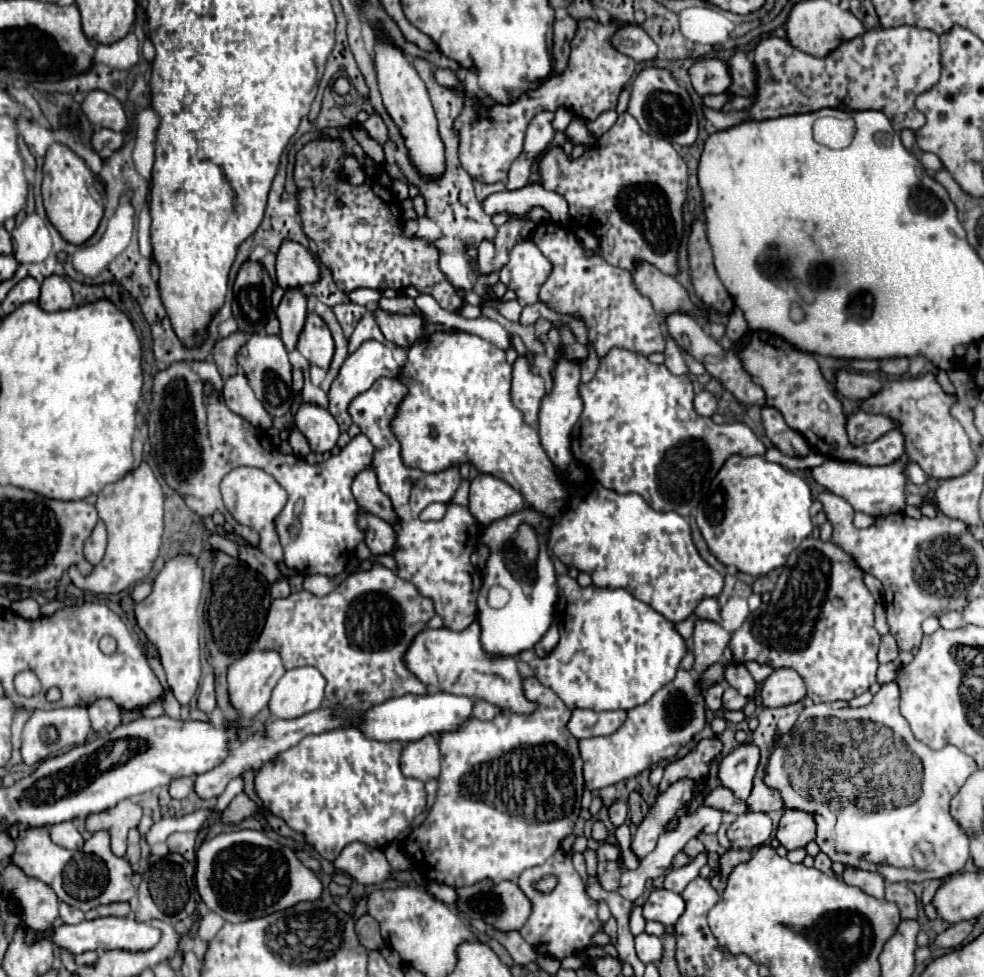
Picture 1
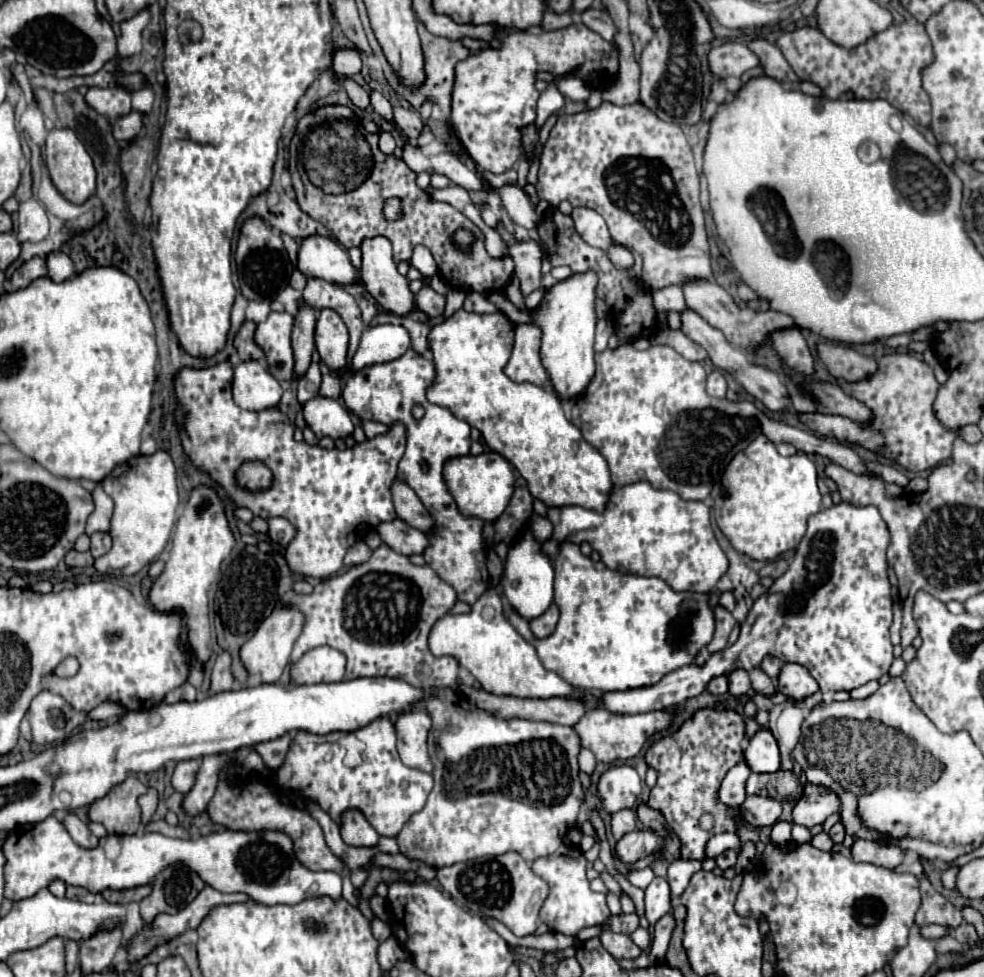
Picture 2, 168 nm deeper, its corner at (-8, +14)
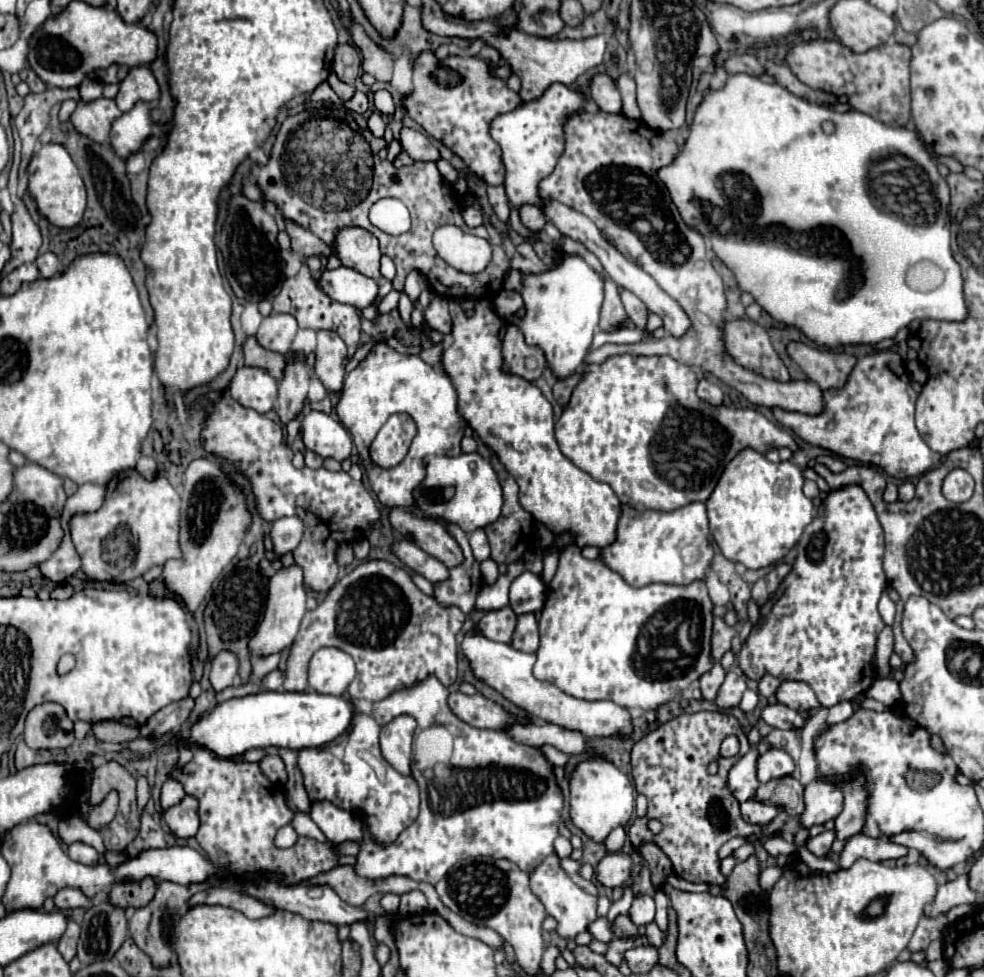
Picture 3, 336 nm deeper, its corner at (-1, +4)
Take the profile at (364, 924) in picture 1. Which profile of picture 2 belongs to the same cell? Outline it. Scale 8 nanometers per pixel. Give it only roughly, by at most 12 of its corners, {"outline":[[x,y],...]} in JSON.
{"outline":[[372,920],[372,934],[378,942],[390,938],[390,928],[384,920]]}

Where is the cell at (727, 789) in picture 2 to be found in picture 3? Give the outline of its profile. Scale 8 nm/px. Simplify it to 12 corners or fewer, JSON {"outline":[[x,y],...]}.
{"outline":[[747,752],[729,772],[731,794],[745,802],[753,798],[759,780],[755,760],[759,752]]}

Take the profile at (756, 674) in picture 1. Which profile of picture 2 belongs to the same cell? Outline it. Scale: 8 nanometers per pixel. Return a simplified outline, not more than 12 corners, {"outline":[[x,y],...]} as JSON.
{"outline":[[772,656],[760,664],[770,678],[780,674],[784,662]]}

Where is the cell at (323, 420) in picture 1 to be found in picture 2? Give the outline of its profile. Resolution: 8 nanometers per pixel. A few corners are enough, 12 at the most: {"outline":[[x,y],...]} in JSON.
{"outline":[[316,396],[304,420],[318,438],[338,440],[354,430],[338,400]]}

